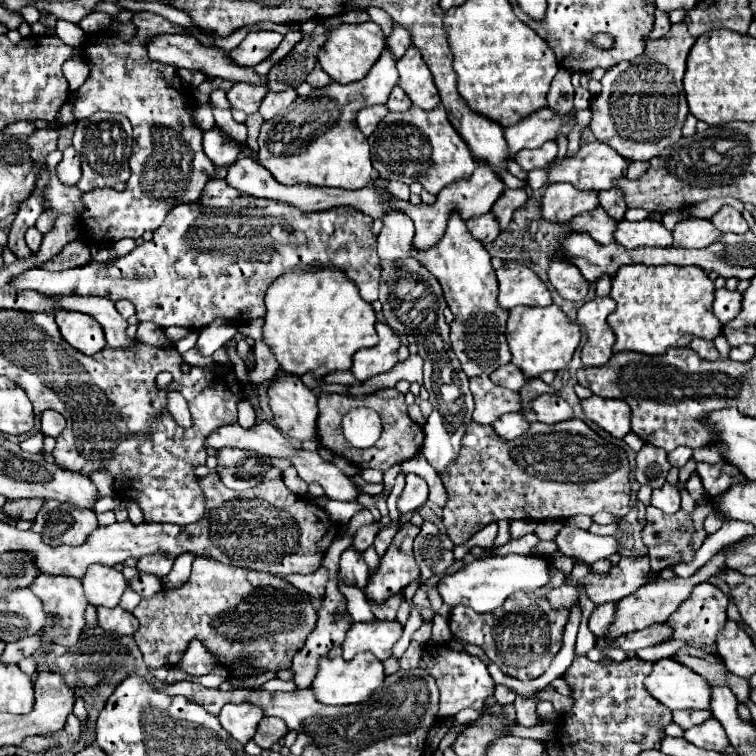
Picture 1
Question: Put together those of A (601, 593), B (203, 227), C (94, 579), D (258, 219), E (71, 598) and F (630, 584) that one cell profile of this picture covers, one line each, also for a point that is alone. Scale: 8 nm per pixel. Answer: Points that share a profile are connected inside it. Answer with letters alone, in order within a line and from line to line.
A F
B D
C
E

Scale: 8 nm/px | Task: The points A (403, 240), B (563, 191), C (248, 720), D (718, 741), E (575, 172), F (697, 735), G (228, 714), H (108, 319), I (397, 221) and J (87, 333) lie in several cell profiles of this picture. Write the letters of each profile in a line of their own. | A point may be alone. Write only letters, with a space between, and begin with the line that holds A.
A I
B
C G
D F
E
H
J

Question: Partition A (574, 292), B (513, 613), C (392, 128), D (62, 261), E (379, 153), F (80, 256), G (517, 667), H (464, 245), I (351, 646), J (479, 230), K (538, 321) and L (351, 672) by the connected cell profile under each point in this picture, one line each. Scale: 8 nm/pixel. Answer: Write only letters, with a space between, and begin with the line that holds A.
A
B G
C E
D F
H
I
J
K
L

